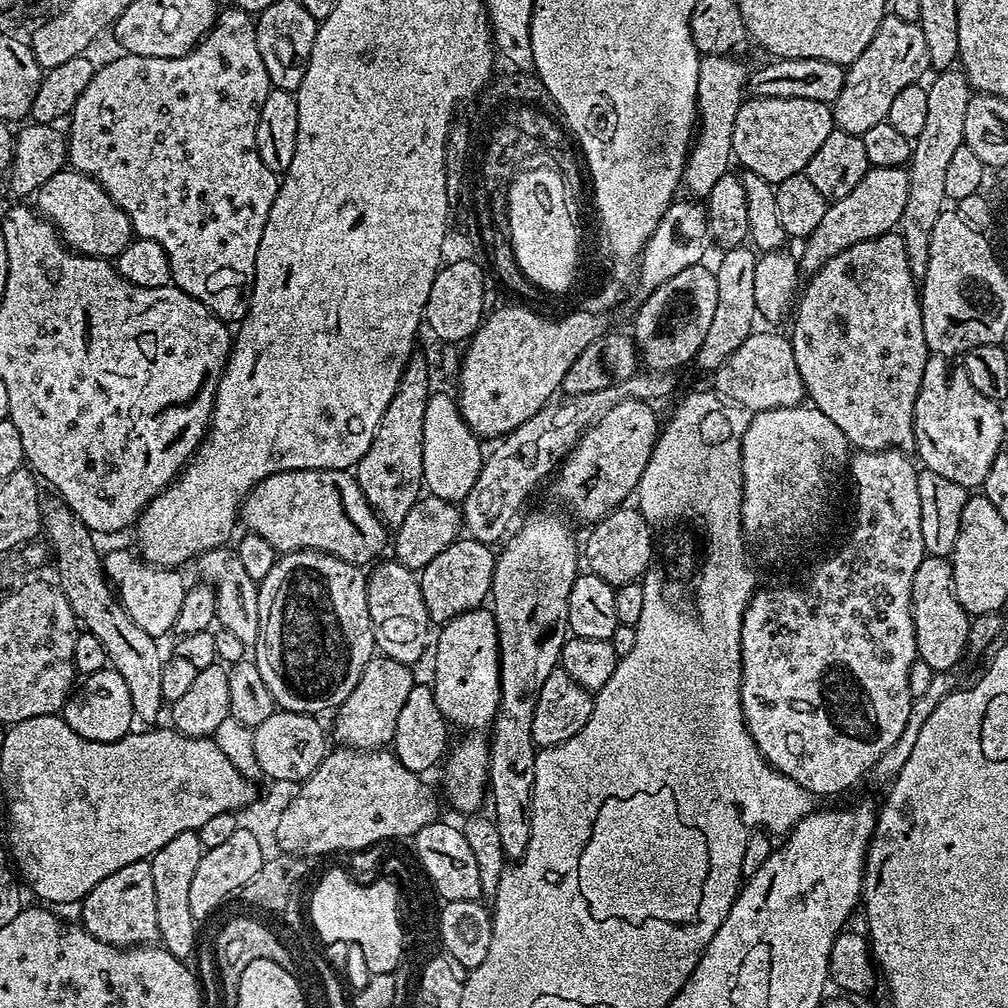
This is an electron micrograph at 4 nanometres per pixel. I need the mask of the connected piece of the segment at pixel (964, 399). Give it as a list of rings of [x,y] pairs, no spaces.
[[[946,356],[928,357],[914,410],[915,451],[920,452],[919,463],[924,468],[950,478],[950,482],[958,482],[958,486],[976,490],[983,485],[990,466],[994,466],[994,458],[1005,447],[1004,416],[997,401],[986,398],[970,383],[964,367],[955,368],[952,364],[955,363]]]

